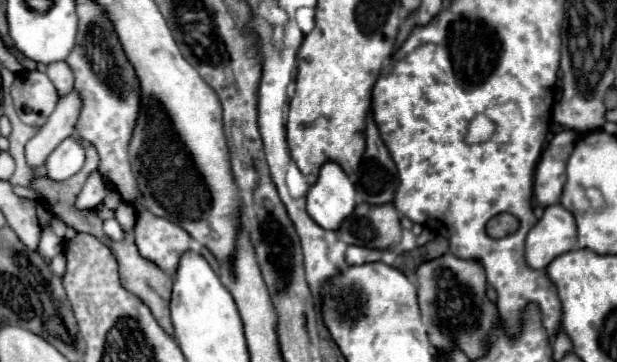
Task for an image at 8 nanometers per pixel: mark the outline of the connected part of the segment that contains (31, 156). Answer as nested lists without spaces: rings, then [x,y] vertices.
[[[70,91],[66,97],[62,97],[50,115],[48,123],[38,129],[36,137],[32,137],[26,143],[26,163],[30,169],[38,169],[44,165],[46,157],[66,139],[72,135],[74,125],[80,115],[80,95],[76,91]]]

